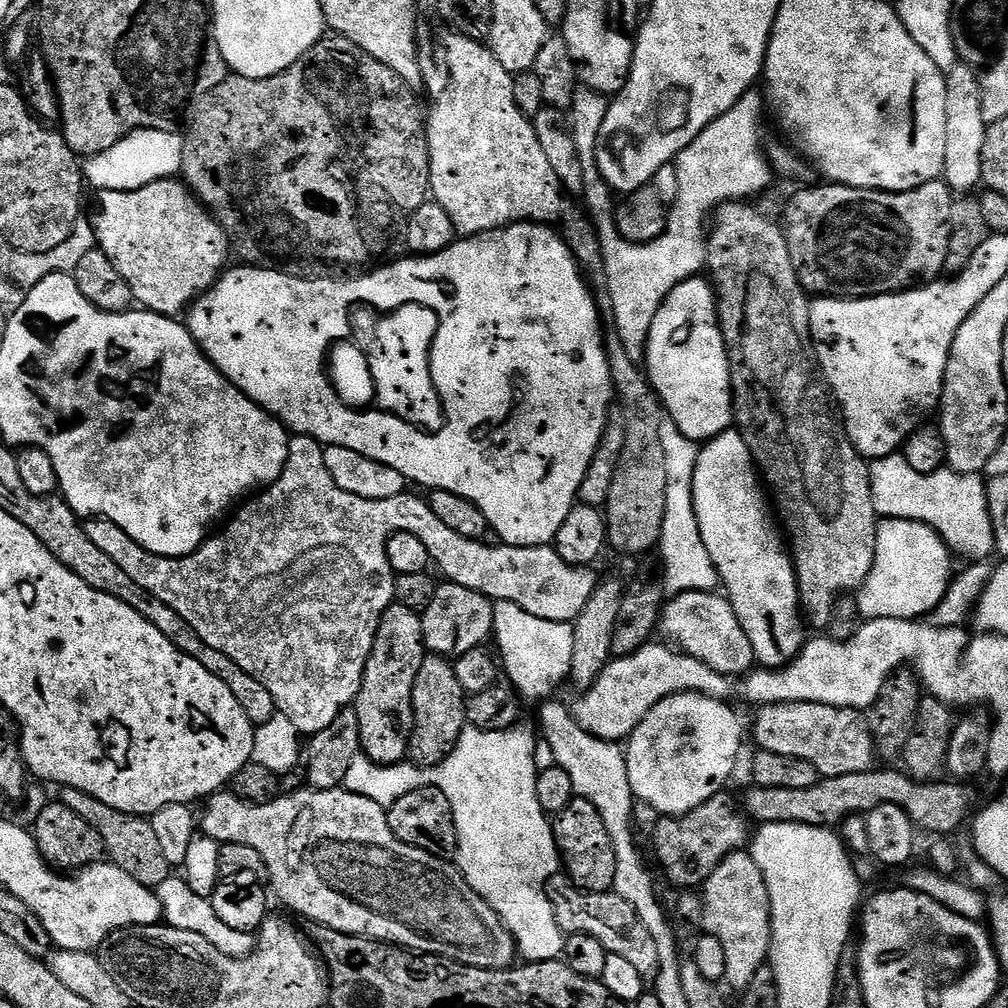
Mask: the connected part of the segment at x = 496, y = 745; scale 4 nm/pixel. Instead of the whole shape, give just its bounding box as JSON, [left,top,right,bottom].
[434,726,565,961]

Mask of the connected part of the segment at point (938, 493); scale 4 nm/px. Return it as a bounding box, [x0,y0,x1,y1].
[870,454,996,562]

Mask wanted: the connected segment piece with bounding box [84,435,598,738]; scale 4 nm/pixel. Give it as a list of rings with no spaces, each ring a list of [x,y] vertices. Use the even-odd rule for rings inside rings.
[[[293,435],[288,442],[288,461],[279,478],[267,485],[259,494],[253,495],[251,499],[244,502],[249,502],[249,504],[241,503],[235,509],[236,517],[225,526],[224,532],[218,533],[217,536],[216,533],[209,535],[208,539],[188,556],[155,556],[153,552],[147,552],[145,548],[138,546],[138,542],[134,542],[122,529],[114,526],[114,522],[109,520],[92,518],[84,524],[84,532],[90,538],[90,542],[94,542],[94,546],[98,546],[98,550],[102,550],[102,554],[106,554],[106,558],[111,558],[131,580],[138,582],[138,586],[142,586],[144,592],[158,598],[158,602],[166,602],[166,606],[170,606],[170,610],[174,610],[179,616],[186,618],[186,622],[195,630],[198,638],[202,638],[202,642],[214,646],[214,650],[222,650],[222,654],[226,654],[226,658],[230,658],[238,666],[242,666],[242,670],[246,674],[250,674],[250,678],[258,678],[258,682],[262,682],[262,686],[266,686],[266,690],[270,690],[270,698],[274,698],[277,713],[285,715],[300,734],[308,738],[318,735],[322,730],[326,730],[326,726],[330,726],[334,722],[334,718],[338,718],[340,712],[345,711],[355,701],[358,690],[362,686],[362,674],[366,670],[366,662],[370,658],[370,650],[374,646],[374,638],[382,614],[396,599],[397,575],[392,571],[386,554],[388,540],[395,532],[412,532],[416,536],[420,536],[422,546],[426,546],[428,551],[429,561],[434,562],[435,567],[437,564],[444,571],[443,579],[445,581],[458,586],[466,586],[466,590],[478,590],[478,594],[488,597],[493,602],[497,600],[514,602],[514,606],[522,606],[522,610],[526,610],[526,614],[534,614],[534,618],[546,618],[550,622],[562,622],[563,624],[572,624],[578,618],[578,614],[582,614],[582,610],[586,610],[586,602],[590,602],[598,583],[598,576],[592,573],[591,567],[568,564],[552,546],[519,548],[503,542],[488,544],[489,542],[484,540],[462,538],[462,534],[454,534],[454,530],[449,530],[437,518],[434,510],[430,510],[427,499],[420,497],[419,500],[418,497],[411,496],[411,494],[385,500],[371,500],[370,498],[358,498],[358,494],[346,494],[346,490],[342,490],[334,482],[334,478],[330,478],[330,470],[326,470],[324,449],[325,445],[312,436]]]

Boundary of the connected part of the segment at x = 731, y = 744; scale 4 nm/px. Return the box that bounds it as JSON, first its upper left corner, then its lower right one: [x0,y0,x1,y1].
[626,692,746,817]

